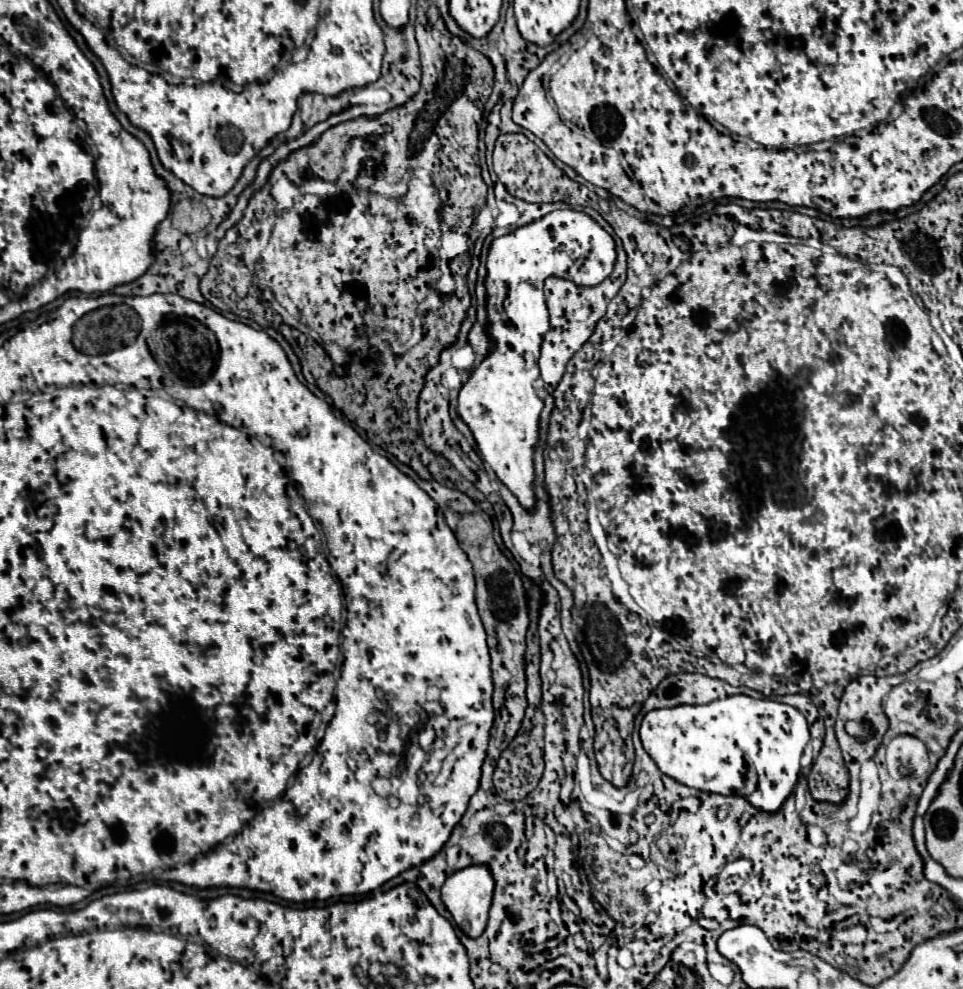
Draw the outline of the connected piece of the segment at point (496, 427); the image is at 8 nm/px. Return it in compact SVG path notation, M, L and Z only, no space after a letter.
M566 208L551 211L545 217L515 229L493 241L487 255L487 299L489 299L489 333L495 337L495 349L483 359L479 367L473 369L469 381L459 391L459 415L473 431L481 457L491 465L495 475L513 491L521 507L529 513L535 511L535 467L533 455L539 443L539 415L543 411L543 401L537 395L533 383L539 377L539 351L545 333L549 331L549 311L543 297L543 281L547 277L569 279L575 285L593 287L605 281L615 265L615 241L599 227L589 215Z

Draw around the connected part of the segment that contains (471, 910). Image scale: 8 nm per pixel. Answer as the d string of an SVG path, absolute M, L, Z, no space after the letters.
M471 865L467 869L461 869L459 873L455 871L447 881L445 881L445 887L441 889L441 899L445 903L445 907L449 909L449 913L453 915L455 923L459 927L465 929L465 935L471 937L471 939L477 939L483 931L485 931L485 925L487 925L487 911L491 907L491 895L493 895L493 887L495 887L495 881L493 881L493 875L489 875L489 871L483 867L483 865Z

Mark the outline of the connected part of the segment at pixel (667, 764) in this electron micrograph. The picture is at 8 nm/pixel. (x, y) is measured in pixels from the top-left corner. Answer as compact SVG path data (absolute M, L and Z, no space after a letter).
M731 695L707 705L677 705L649 711L641 723L641 741L665 775L709 793L737 793L745 779L747 759L753 759L759 781L755 795L747 795L747 801L757 809L775 813L797 785L799 761L809 743L809 725L805 715L791 705Z

